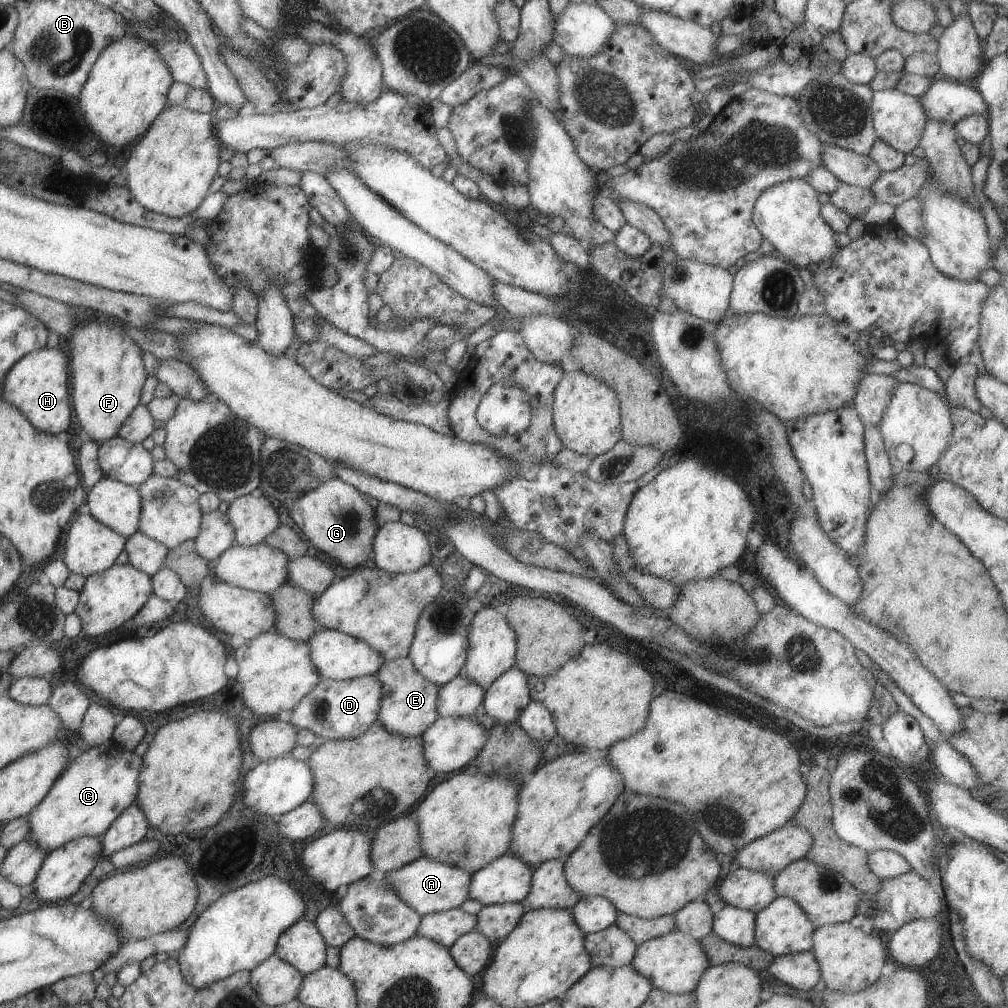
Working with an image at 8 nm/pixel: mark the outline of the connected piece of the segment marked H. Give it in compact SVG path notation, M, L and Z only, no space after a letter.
M44 347L23 356L7 372L3 380L2 400L22 411L22 414L39 431L55 436L65 436L72 424L70 410L70 370L69 358L58 347Z

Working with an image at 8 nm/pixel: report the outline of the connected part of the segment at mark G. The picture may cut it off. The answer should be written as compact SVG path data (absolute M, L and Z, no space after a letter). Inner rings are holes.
M337 476L325 480L314 490L304 493L292 504L292 520L308 538L312 551L328 554L344 568L370 565L373 558L373 540L377 532L375 509L351 484ZM368 562L368 564L366 564Z

